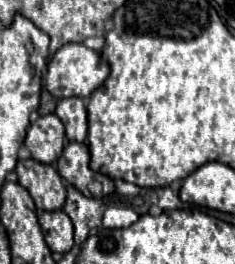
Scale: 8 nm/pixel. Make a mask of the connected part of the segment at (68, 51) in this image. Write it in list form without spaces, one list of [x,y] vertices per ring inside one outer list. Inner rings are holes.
[[[64,44],[52,58],[52,62],[48,64],[48,74],[46,74],[46,88],[50,90],[50,94],[54,98],[68,98],[68,96],[80,96],[86,98],[90,96],[98,86],[102,86],[102,82],[108,78],[110,68],[106,64],[106,60],[100,56],[100,52],[86,48],[84,44]]]

